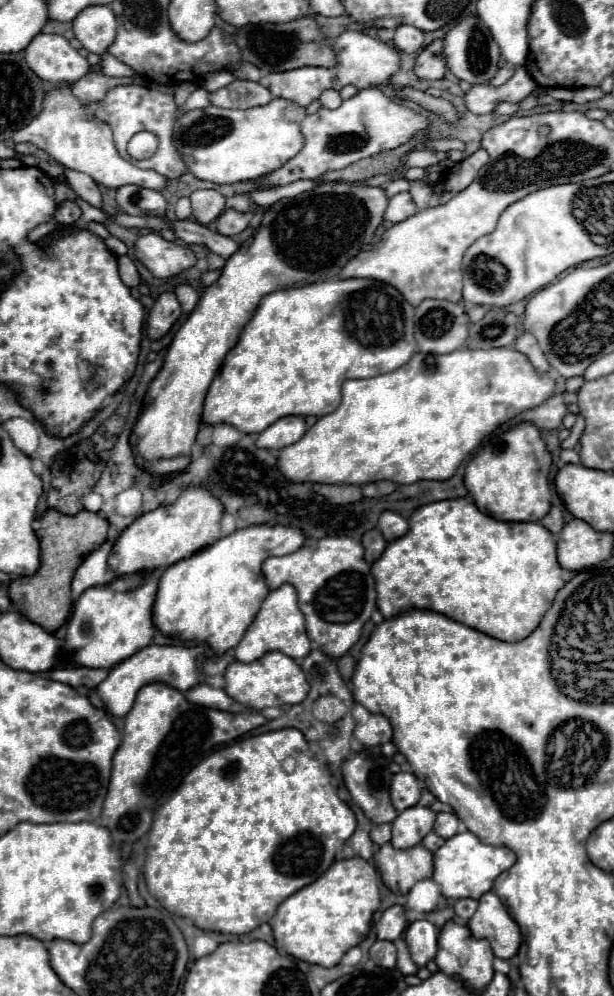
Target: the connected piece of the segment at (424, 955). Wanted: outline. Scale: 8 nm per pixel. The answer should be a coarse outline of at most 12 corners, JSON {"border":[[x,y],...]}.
{"border":[[415,921],[405,931],[411,959],[425,967],[435,959],[439,929]]}

